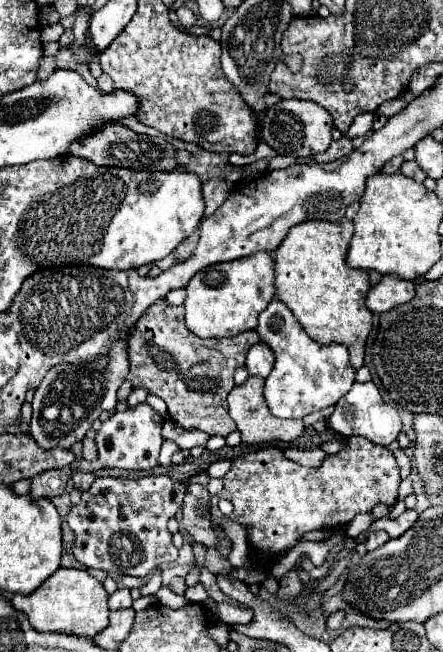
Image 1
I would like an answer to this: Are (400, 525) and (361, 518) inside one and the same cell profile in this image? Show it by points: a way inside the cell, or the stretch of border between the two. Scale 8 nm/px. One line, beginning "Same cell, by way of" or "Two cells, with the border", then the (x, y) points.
Two cells, with the border (354, 538), (368, 531), (372, 523), (374, 523), (375, 519)

